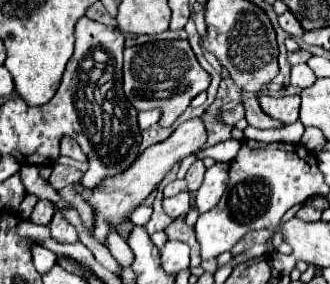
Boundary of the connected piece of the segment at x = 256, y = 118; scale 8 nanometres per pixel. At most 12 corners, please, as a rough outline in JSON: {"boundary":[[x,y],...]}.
{"boundary":[[246,98],[246,120],[254,128],[282,128],[260,110],[258,98]]}

